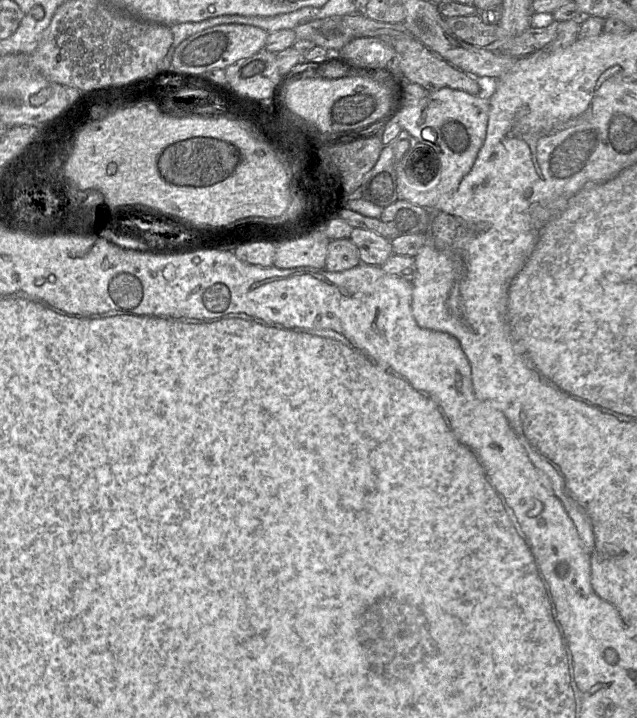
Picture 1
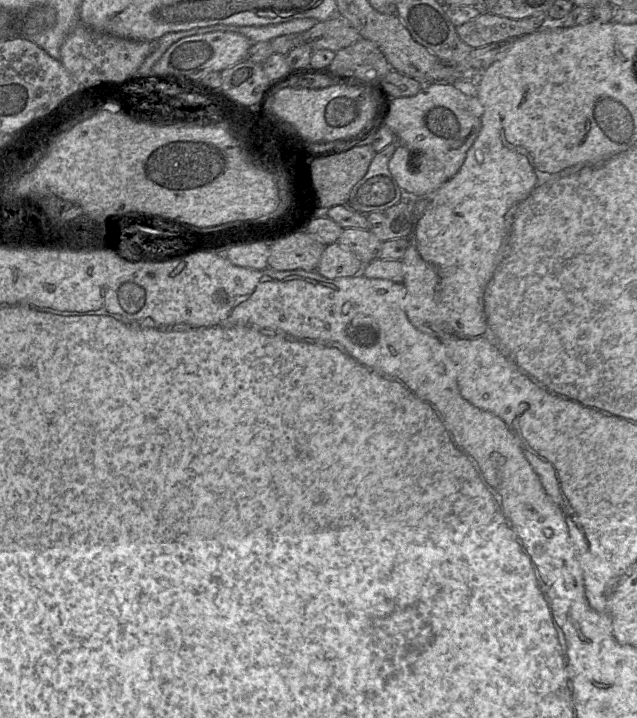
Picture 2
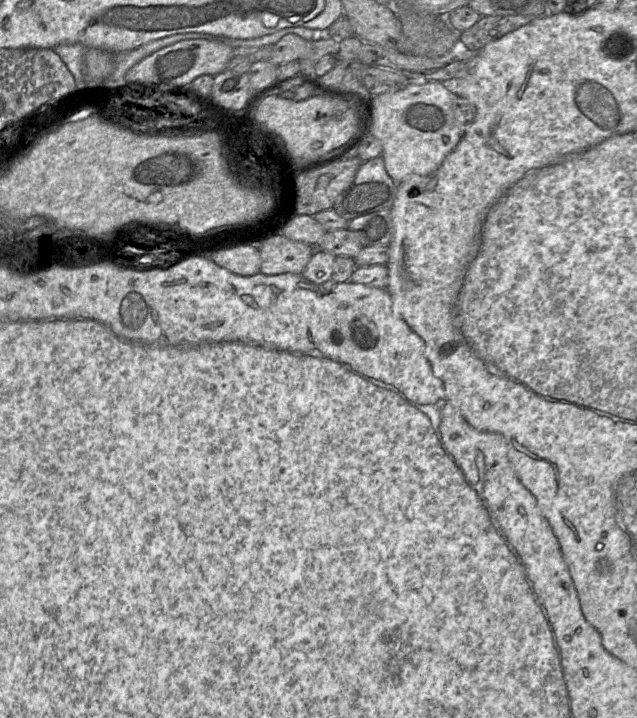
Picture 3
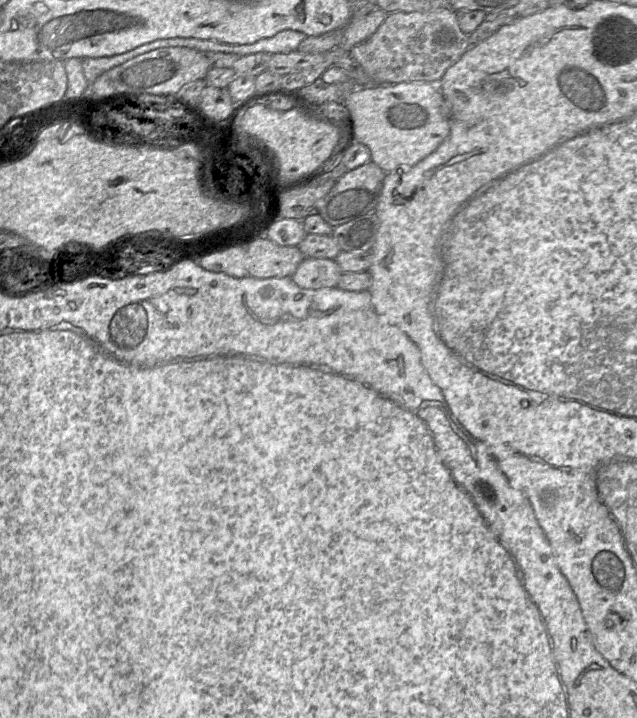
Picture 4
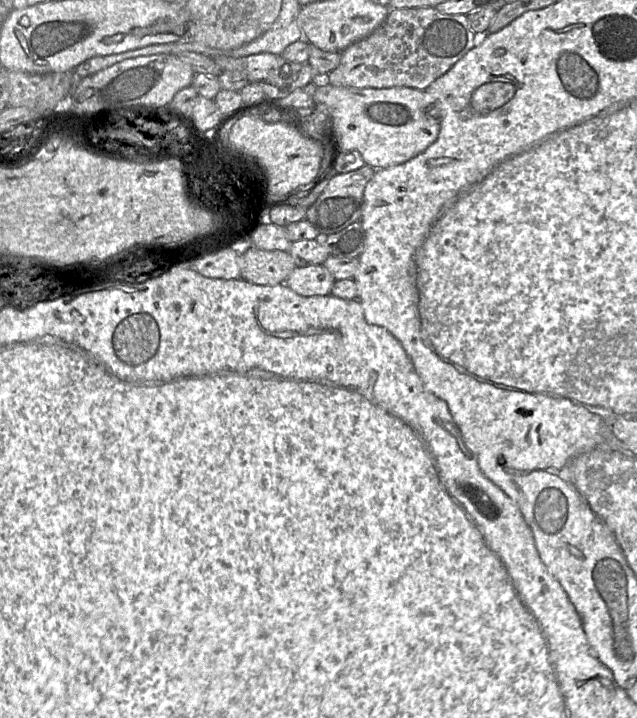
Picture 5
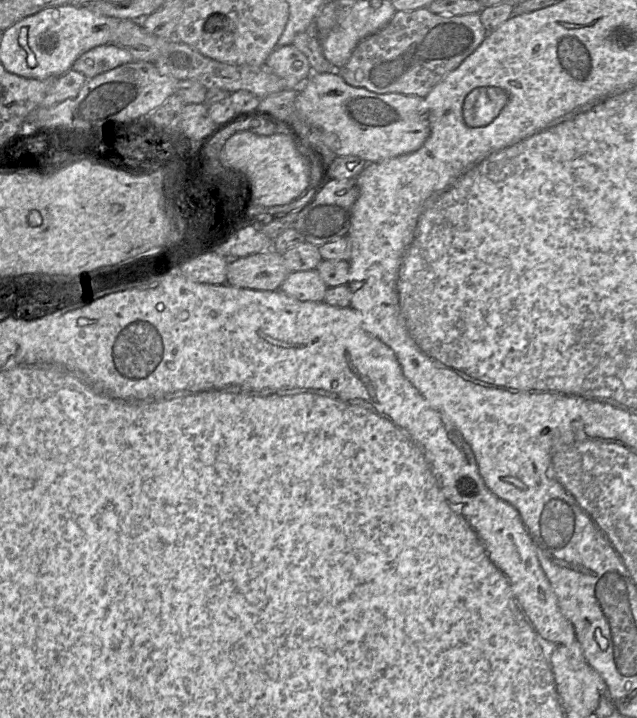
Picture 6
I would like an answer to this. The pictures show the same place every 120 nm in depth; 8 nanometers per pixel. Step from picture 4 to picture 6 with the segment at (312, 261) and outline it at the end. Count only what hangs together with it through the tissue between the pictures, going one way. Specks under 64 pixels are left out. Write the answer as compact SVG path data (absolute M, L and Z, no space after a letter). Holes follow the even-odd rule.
M316 269L291 272L280 290L286 295L300 301L322 302L328 286Z

